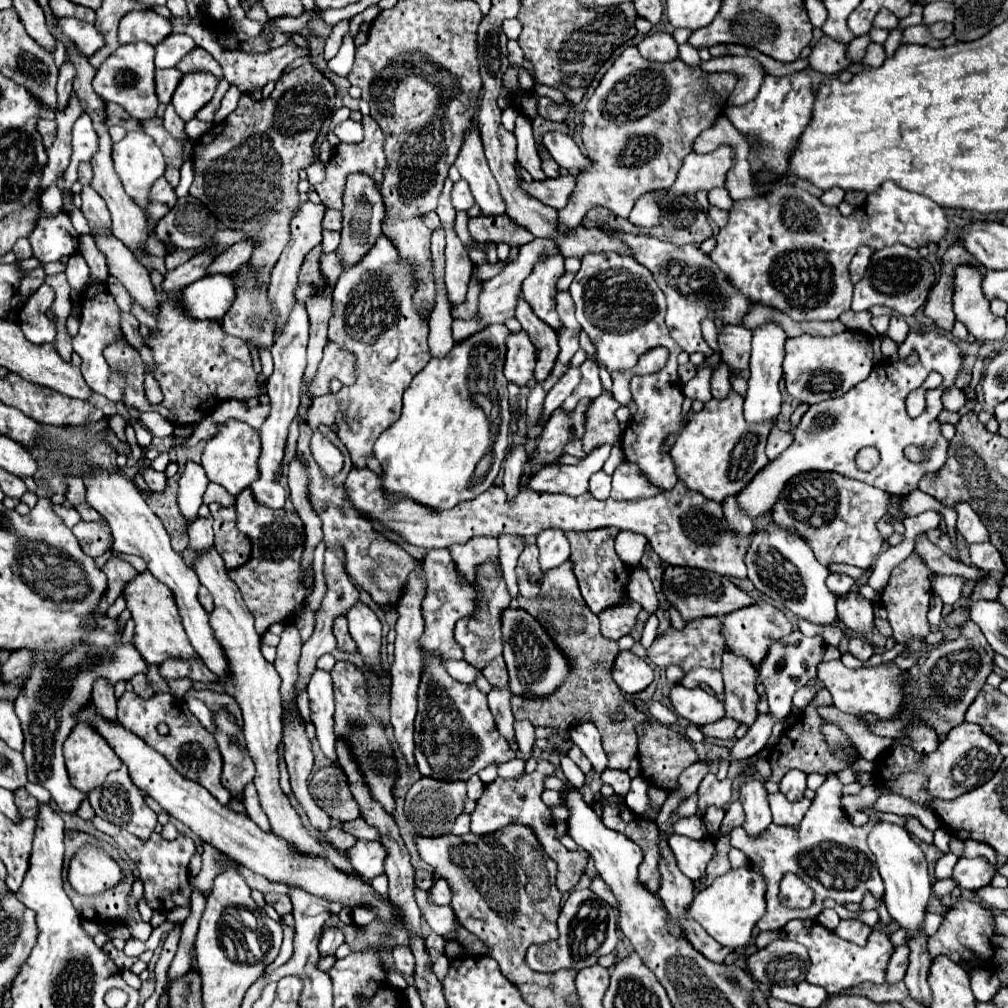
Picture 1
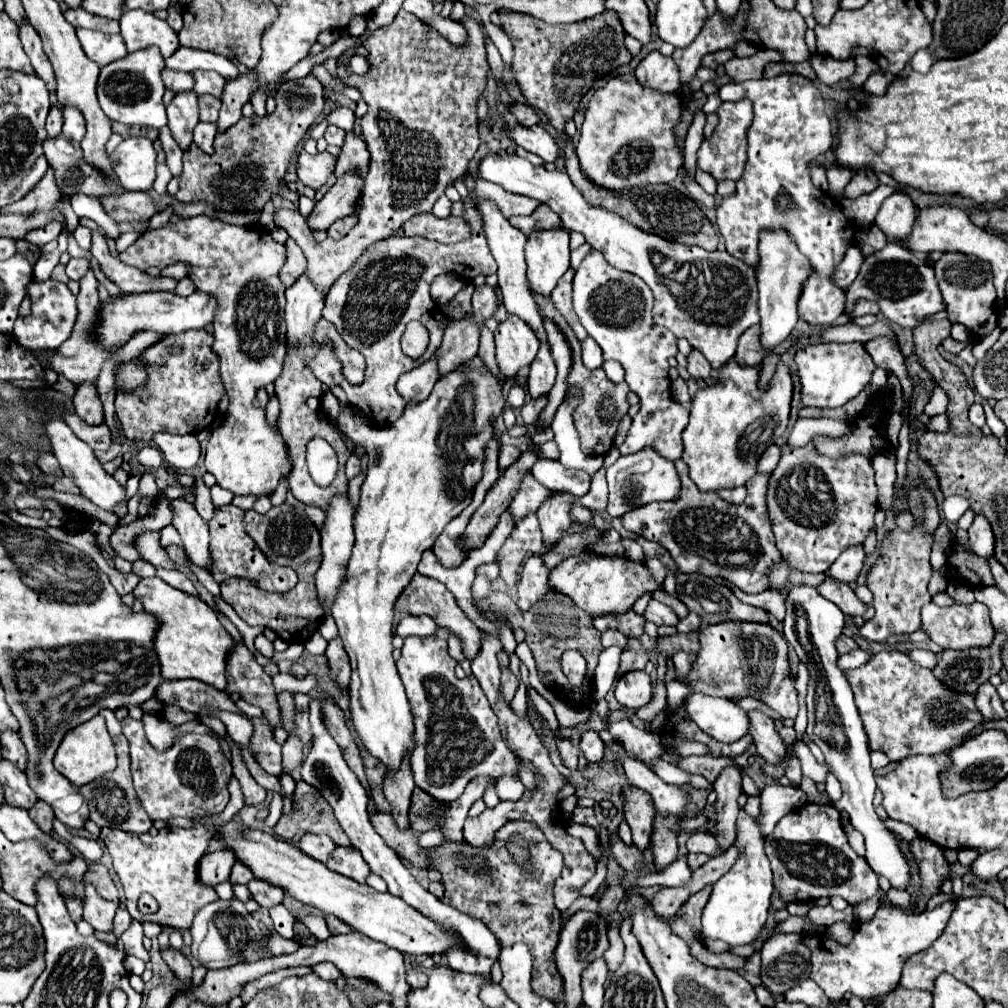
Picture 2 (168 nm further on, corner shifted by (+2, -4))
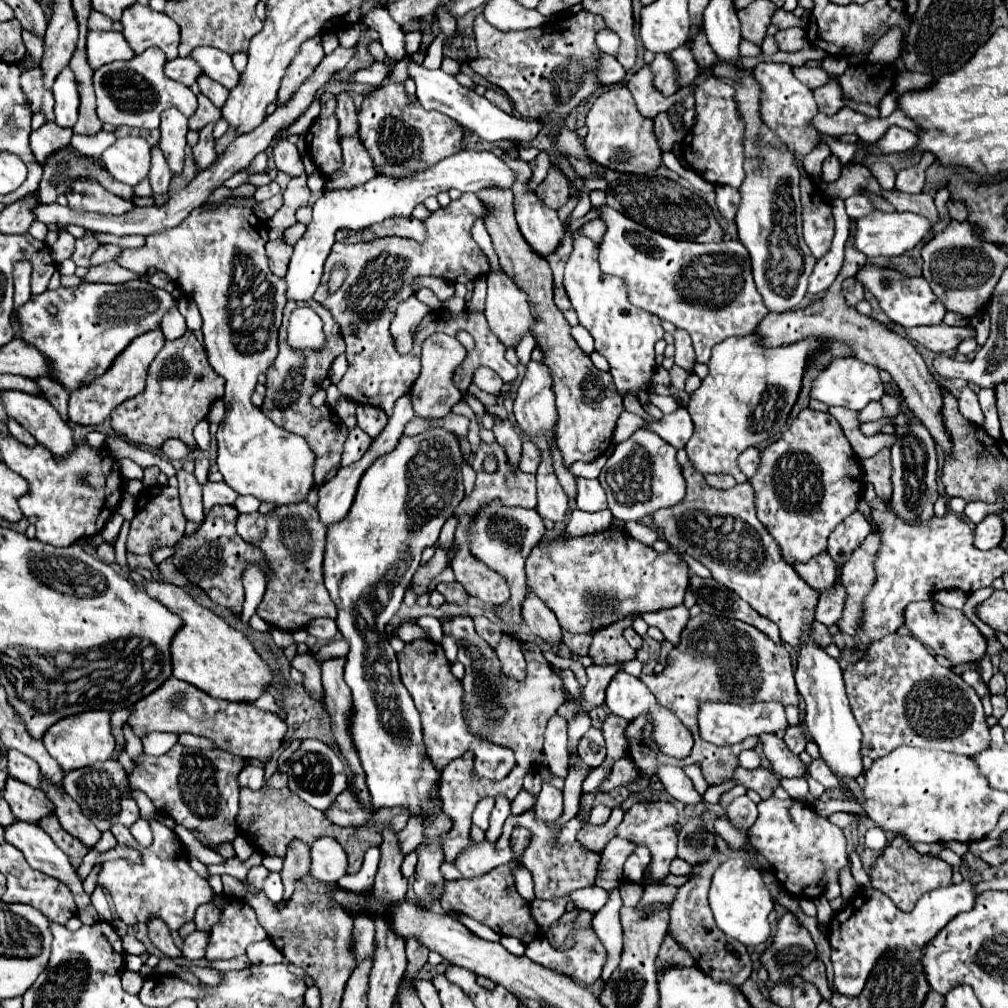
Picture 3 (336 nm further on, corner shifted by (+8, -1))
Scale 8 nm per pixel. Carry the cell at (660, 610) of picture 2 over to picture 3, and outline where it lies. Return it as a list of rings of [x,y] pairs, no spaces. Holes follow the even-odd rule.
[[[679,605],[679,607],[671,607],[671,609],[663,609],[663,611],[643,613],[641,619],[645,619],[647,625],[657,627],[665,635],[667,641],[671,641],[673,645],[679,645],[681,631],[685,629],[685,625],[689,621],[689,609]]]

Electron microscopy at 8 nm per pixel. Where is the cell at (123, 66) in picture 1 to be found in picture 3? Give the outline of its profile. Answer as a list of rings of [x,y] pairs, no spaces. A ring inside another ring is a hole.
[[[147,49],[129,61],[113,61],[99,67],[93,75],[99,119],[115,127],[127,125],[137,129],[157,129],[159,115],[167,107],[177,107],[181,109],[183,115],[191,117],[197,109],[197,97],[189,87],[177,81],[171,81],[163,73],[165,63],[167,59],[165,59],[165,53],[161,53],[161,49]]]

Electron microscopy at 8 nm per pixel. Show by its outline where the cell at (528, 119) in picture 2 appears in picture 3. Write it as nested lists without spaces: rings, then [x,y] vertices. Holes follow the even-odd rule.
[[[487,89],[485,97],[487,97],[493,105],[497,105],[499,109],[503,109],[505,113],[513,113],[513,103],[511,103],[509,97],[505,97],[503,93],[497,93],[497,91],[493,91],[493,89]]]

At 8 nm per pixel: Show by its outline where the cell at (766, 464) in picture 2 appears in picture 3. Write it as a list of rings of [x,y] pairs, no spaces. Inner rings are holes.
[[[749,447],[745,453],[741,453],[741,457],[739,457],[739,469],[741,469],[749,479],[757,473],[759,465],[761,465],[761,451],[759,451],[757,447]]]

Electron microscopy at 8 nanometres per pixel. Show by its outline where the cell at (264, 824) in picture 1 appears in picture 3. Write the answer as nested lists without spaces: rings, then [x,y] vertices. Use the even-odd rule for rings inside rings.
[[[247,765],[247,767],[241,769],[237,781],[239,781],[239,787],[241,787],[241,789],[247,787],[247,789],[257,791],[257,789],[261,789],[261,785],[263,785],[263,769],[253,767],[253,765]]]

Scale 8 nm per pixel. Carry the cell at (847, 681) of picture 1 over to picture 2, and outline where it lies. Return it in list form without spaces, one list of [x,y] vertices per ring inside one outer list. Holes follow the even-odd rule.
[[[881,650],[867,664],[845,674],[869,734],[869,748],[887,754],[891,762],[909,754],[951,752],[975,728],[983,726],[983,716],[975,708],[975,694],[963,694],[941,684],[931,670],[913,662],[905,652]]]

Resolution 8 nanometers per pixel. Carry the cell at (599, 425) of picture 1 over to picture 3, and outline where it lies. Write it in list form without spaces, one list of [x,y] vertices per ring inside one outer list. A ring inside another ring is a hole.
[[[483,189],[477,195],[495,211],[495,215],[491,215],[485,221],[485,227],[493,239],[495,253],[499,255],[501,267],[517,283],[517,287],[527,293],[529,307],[533,309],[533,317],[535,317],[533,335],[537,339],[537,345],[545,351],[543,363],[549,365],[553,375],[553,393],[555,393],[555,405],[557,405],[555,437],[563,453],[563,461],[565,465],[571,465],[573,461],[593,461],[601,457],[611,445],[615,423],[619,415],[625,411],[623,399],[619,391],[615,389],[611,373],[599,371],[571,337],[569,333],[571,327],[553,301],[553,273],[549,269],[549,263],[541,261],[539,257],[533,257],[533,251],[529,249],[529,245],[521,237],[521,231],[517,229],[515,209],[513,209],[513,191]]]

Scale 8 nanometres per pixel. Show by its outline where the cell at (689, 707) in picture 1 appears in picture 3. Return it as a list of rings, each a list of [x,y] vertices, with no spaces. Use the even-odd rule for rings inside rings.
[[[705,701],[699,705],[699,733],[705,741],[713,745],[733,745],[743,741],[749,735],[775,733],[787,727],[783,705],[777,701],[753,703],[753,705],[733,705],[721,701]]]

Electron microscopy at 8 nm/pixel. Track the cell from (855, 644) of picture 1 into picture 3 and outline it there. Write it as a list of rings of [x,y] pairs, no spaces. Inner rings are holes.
[[[815,621],[815,641],[819,645],[823,645],[823,647],[827,647],[827,645],[833,643],[833,637],[831,637],[829,629],[823,623],[819,623],[819,621]]]

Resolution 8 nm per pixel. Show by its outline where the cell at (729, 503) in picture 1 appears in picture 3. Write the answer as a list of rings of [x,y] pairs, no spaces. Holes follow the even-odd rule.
[[[709,475],[709,477],[705,477],[705,481],[707,481],[707,485],[711,485],[713,489],[731,489],[731,487],[735,487],[735,479],[733,477],[729,477],[729,475]]]

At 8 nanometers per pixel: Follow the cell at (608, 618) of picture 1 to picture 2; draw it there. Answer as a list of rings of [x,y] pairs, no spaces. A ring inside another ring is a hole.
[[[605,630],[603,632],[603,636],[601,636],[601,640],[603,640],[603,646],[607,648],[607,646],[625,646],[627,644],[627,636],[623,636],[621,632],[617,632],[617,630]]]

